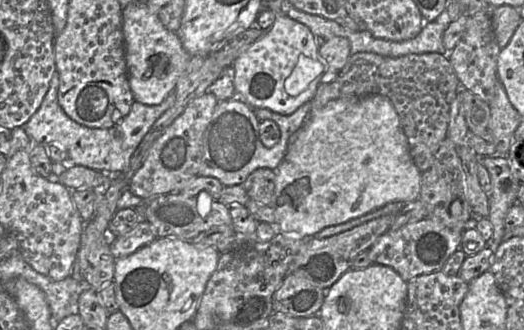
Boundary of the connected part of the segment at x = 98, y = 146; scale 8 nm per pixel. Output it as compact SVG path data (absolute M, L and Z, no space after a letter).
M55 71L41 106L22 128L35 144L52 144L63 148L68 154L68 165L83 166L100 172L126 172L144 137L176 100L174 89L159 105L134 101L129 114L121 123L109 129L88 128L73 121L62 110L58 104L58 89L59 75Z

